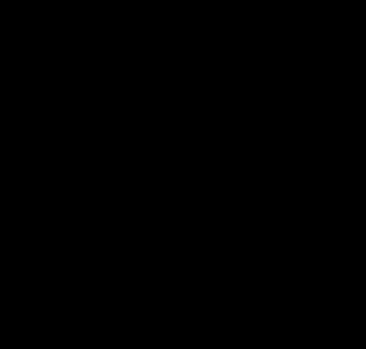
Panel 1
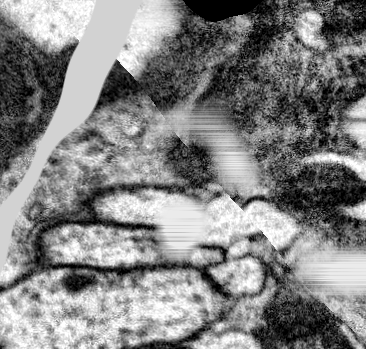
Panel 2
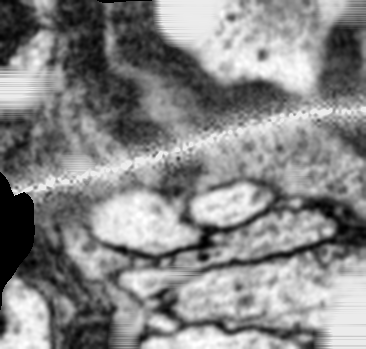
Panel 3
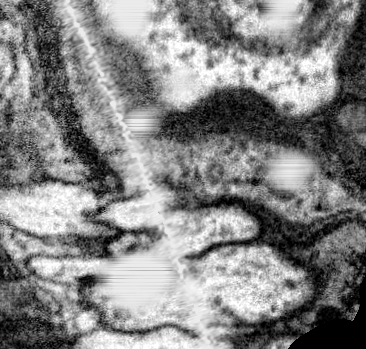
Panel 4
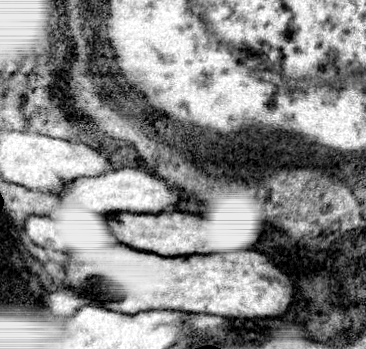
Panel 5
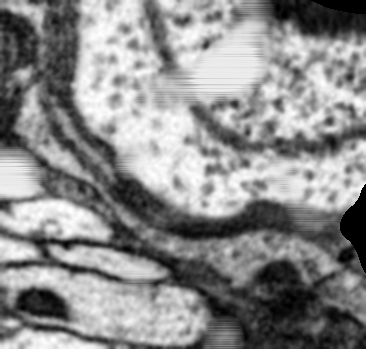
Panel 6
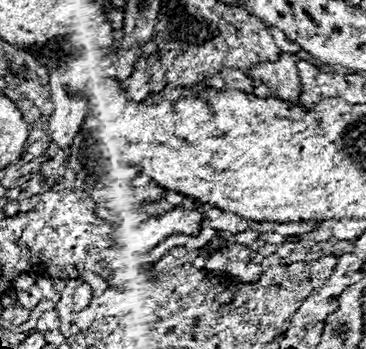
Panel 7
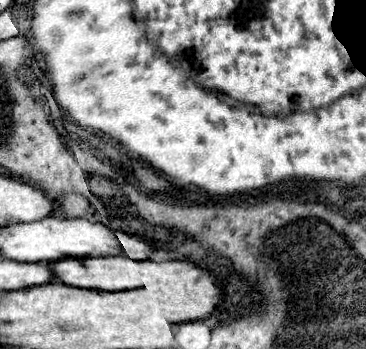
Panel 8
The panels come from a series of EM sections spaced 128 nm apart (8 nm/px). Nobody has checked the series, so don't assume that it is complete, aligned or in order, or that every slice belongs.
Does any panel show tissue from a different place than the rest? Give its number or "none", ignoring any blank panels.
7

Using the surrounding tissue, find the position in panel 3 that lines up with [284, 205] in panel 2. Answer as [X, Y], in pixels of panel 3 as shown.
[132, 207]

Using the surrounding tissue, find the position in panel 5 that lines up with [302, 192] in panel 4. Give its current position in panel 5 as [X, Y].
[328, 201]

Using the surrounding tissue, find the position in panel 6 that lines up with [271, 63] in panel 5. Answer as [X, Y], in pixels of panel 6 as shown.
[244, 108]

